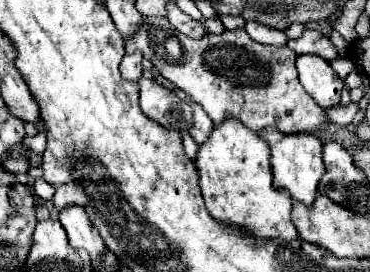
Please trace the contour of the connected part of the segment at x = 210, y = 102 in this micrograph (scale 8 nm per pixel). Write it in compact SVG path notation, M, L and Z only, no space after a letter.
M145 17L143 27L139 27L135 35L129 35L125 39L125 51L135 53L135 49L143 51L143 55L167 81L171 81L177 89L185 91L193 103L201 105L215 125L219 125L225 117L235 117L251 131L273 127L281 133L309 133L327 121L325 109L321 109L307 95L307 91L303 91L303 85L299 83L295 67L297 53L289 47L261 45L253 41L245 29L233 29L221 35L205 35L203 39L191 39L175 31L167 17Z

